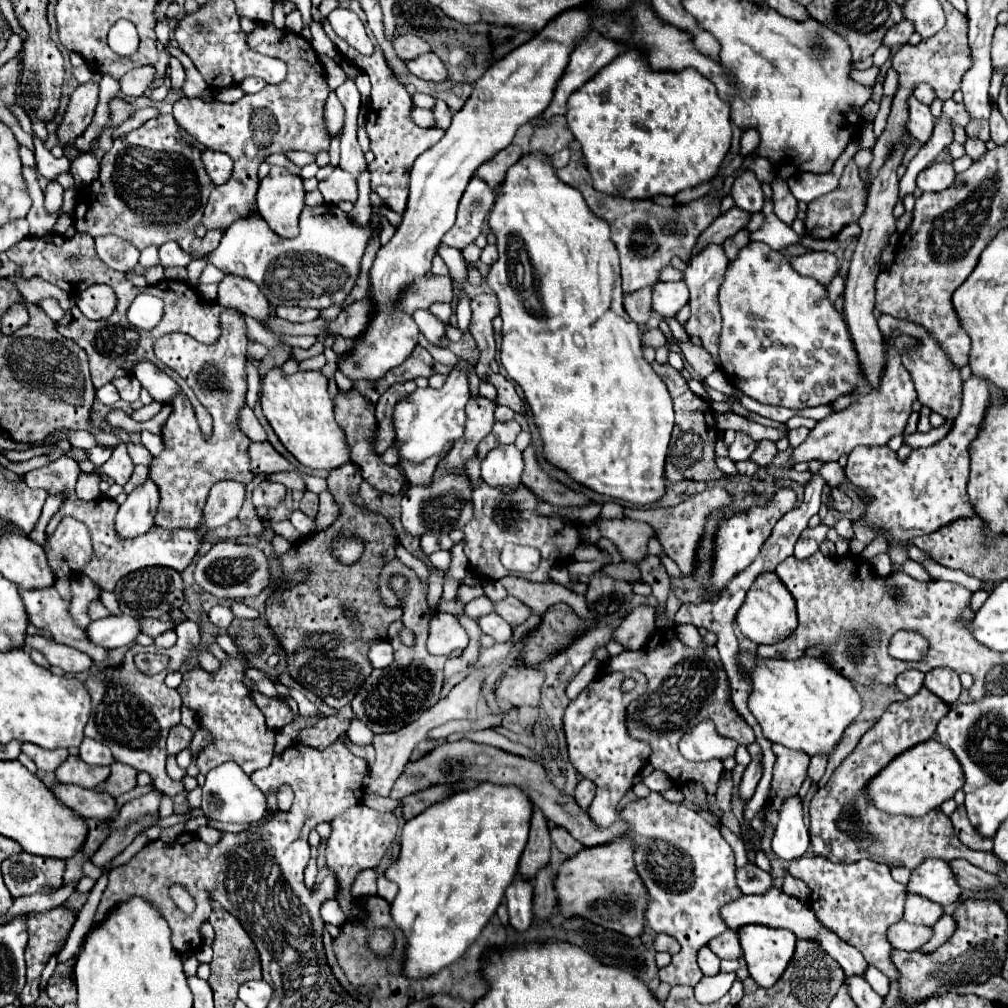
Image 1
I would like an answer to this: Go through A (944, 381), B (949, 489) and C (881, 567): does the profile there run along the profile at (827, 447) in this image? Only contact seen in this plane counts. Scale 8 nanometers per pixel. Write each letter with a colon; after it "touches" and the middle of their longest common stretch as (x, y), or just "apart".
A: touches (901, 358)
B: touches (867, 446)
C: apart

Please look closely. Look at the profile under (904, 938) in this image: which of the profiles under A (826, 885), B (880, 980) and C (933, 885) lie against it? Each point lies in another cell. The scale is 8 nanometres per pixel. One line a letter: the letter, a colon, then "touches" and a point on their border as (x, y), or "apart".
A: touches (886, 934)
B: apart
C: apart

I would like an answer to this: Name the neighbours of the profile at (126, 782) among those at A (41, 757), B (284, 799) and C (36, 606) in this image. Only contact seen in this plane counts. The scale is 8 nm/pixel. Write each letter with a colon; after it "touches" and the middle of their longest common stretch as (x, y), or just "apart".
A: apart
B: apart
C: apart

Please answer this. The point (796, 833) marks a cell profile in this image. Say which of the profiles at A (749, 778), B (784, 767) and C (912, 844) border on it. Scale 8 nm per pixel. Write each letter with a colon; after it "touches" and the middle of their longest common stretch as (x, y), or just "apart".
A: apart
B: touches (785, 799)
C: touches (809, 838)

